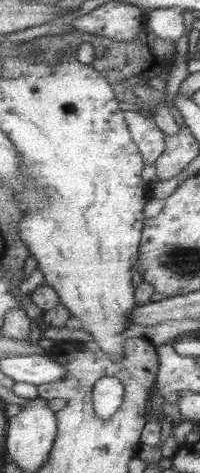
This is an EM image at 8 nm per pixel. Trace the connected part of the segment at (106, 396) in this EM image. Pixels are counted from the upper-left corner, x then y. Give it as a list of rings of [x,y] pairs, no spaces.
[[[103,377],[93,385],[95,415],[107,421],[124,401],[124,385],[115,377]]]

